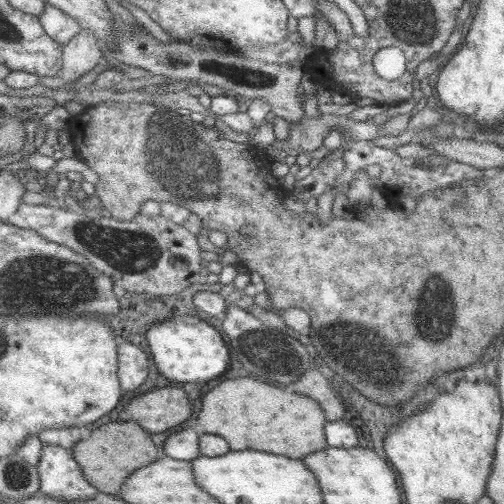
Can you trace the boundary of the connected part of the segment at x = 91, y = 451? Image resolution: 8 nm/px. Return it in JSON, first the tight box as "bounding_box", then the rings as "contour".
{"bounding_box":[72,422,159,496],"contour":[[[111,422],[111,424],[102,425],[87,434],[81,442],[76,442],[72,452],[74,457],[78,459],[79,465],[83,468],[89,483],[98,487],[101,492],[122,496],[122,486],[137,470],[141,470],[143,466],[149,466],[159,460],[157,459],[159,458],[159,450],[157,450],[151,435],[151,432],[145,431],[137,422]]]}

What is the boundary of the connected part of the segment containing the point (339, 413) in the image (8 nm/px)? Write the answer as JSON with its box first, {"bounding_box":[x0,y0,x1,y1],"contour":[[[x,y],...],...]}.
{"bounding_box":[295,370,345,421],"contour":[[[319,370],[305,372],[301,380],[295,384],[295,390],[299,394],[307,394],[315,398],[327,410],[328,421],[339,421],[345,416],[345,406],[341,398],[335,394],[335,390],[331,388],[331,382]]]}

